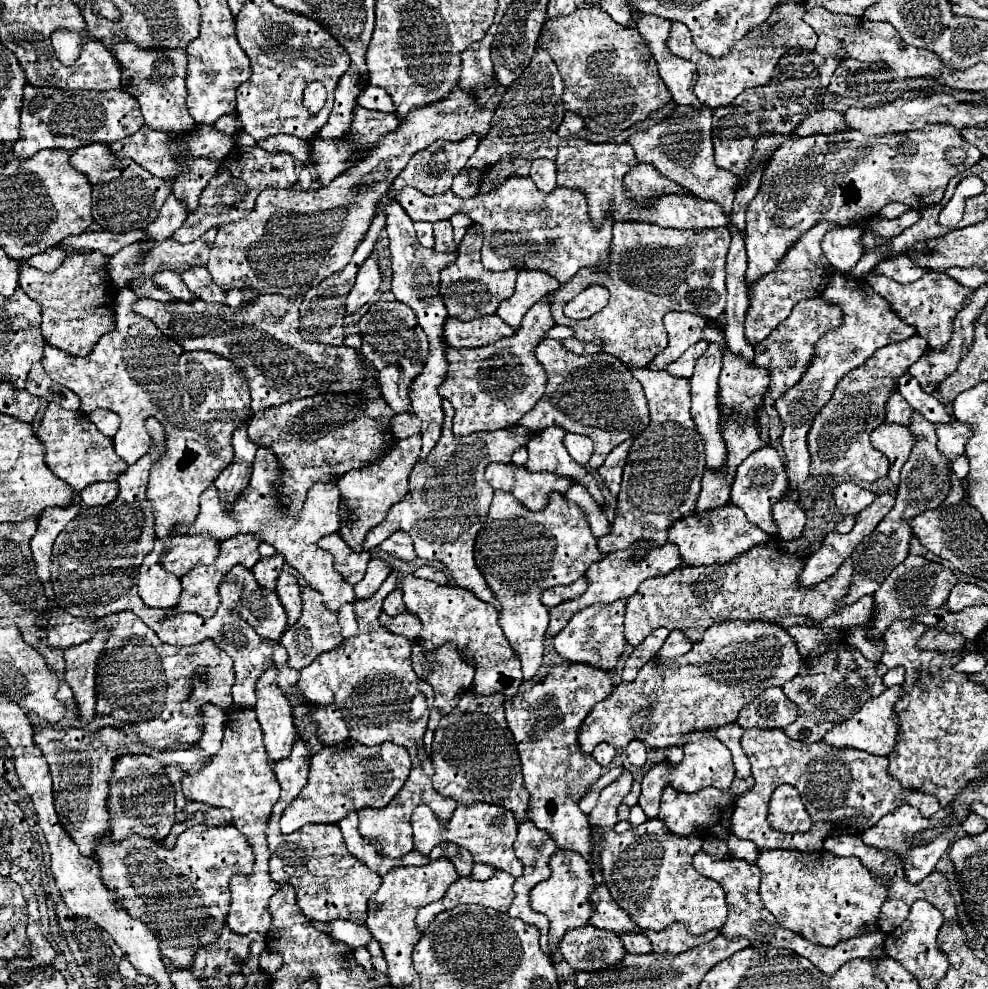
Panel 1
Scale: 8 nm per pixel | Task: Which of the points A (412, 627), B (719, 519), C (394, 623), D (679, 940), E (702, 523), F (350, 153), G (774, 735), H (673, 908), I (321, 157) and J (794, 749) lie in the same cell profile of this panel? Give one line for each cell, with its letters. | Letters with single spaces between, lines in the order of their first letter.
A C
B E
D
F I
G J
H

